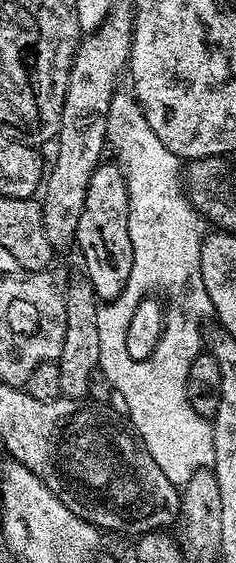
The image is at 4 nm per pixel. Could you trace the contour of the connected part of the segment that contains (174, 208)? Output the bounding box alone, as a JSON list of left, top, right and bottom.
[98,90,215,485]

